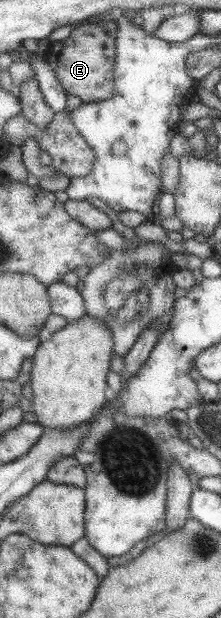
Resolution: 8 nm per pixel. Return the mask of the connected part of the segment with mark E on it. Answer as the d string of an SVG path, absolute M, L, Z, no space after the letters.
M112 20L74 25L62 43L50 42L45 53L44 59L59 85L67 94L80 98L83 104L99 103L113 95L116 30L117 23Z

